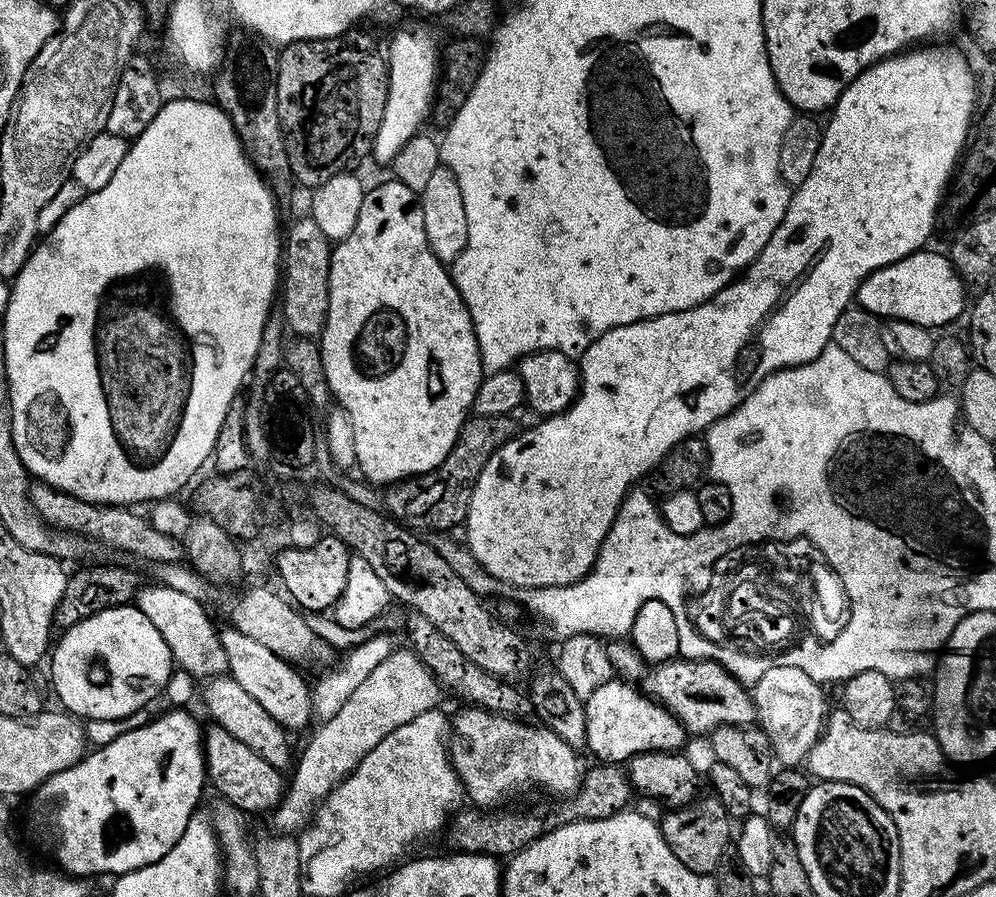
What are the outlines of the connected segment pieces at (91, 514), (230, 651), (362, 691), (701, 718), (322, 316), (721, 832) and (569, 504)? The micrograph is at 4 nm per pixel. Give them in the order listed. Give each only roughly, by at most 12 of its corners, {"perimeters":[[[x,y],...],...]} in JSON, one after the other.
{"perimeters":[[[31,489],[45,524],[148,559],[177,563],[182,544],[128,506]],[[221,627],[227,675],[285,730],[313,723],[289,661]],[[392,651],[295,761],[275,831],[299,833],[386,738],[439,705]],[[656,662],[642,688],[685,733],[756,720],[720,664]],[[304,214],[282,244],[284,322],[319,337],[333,245]],[[715,794],[658,820],[686,870],[715,873],[734,824]],[[872,64],[714,298],[602,334],[468,507],[493,581],[589,572],[680,440],[925,247],[977,73]]]}

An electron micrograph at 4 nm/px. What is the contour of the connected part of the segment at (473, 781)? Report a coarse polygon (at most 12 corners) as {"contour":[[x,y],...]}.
{"contour":[[464,706],[450,755],[476,806],[523,784],[575,789],[577,749],[524,718]]}

